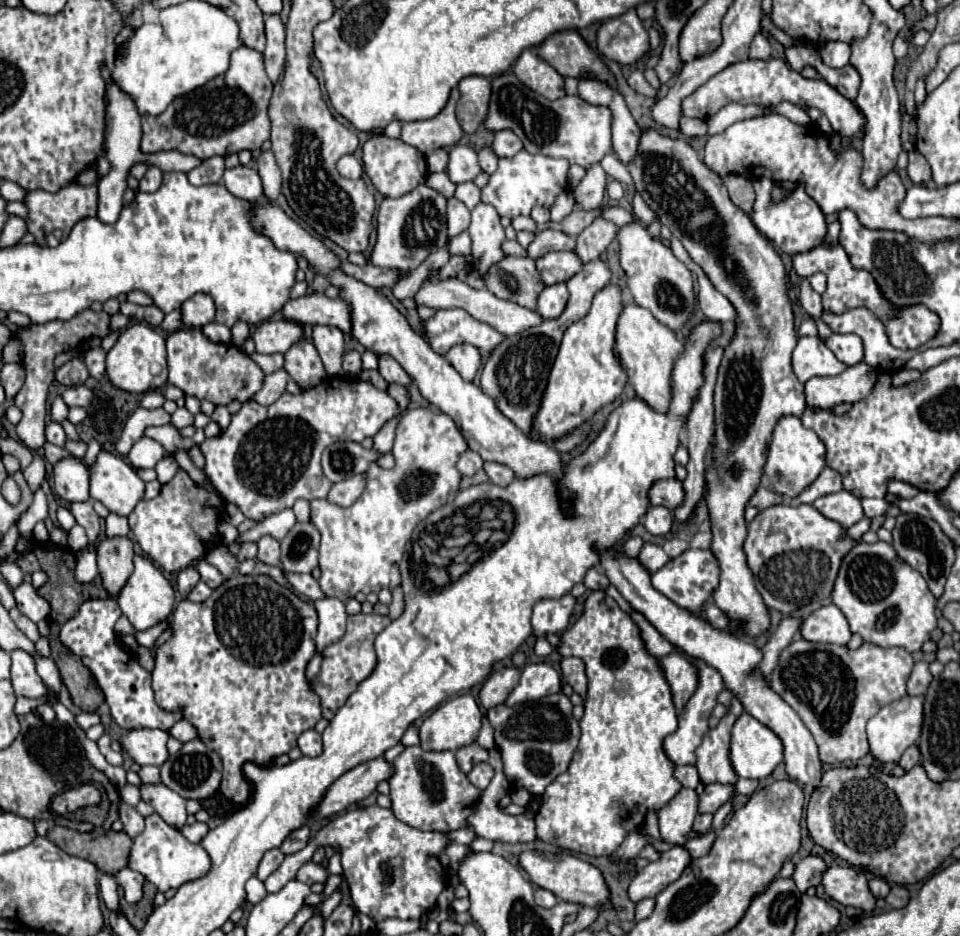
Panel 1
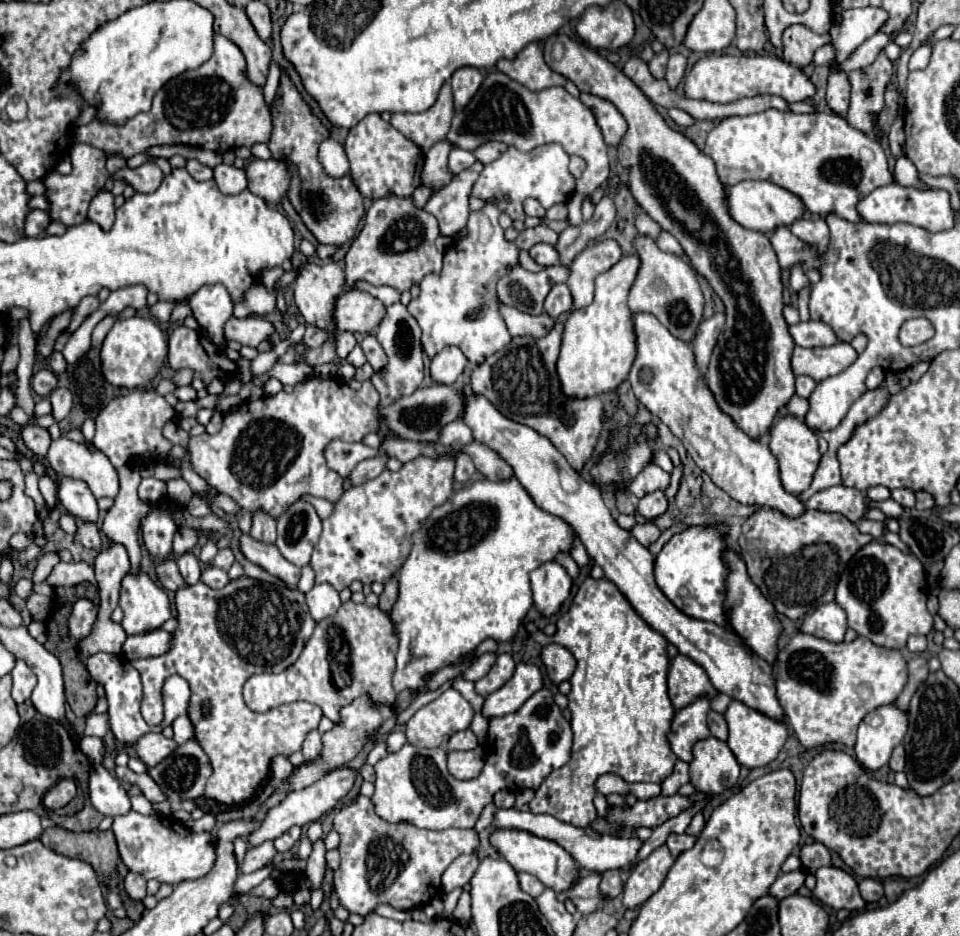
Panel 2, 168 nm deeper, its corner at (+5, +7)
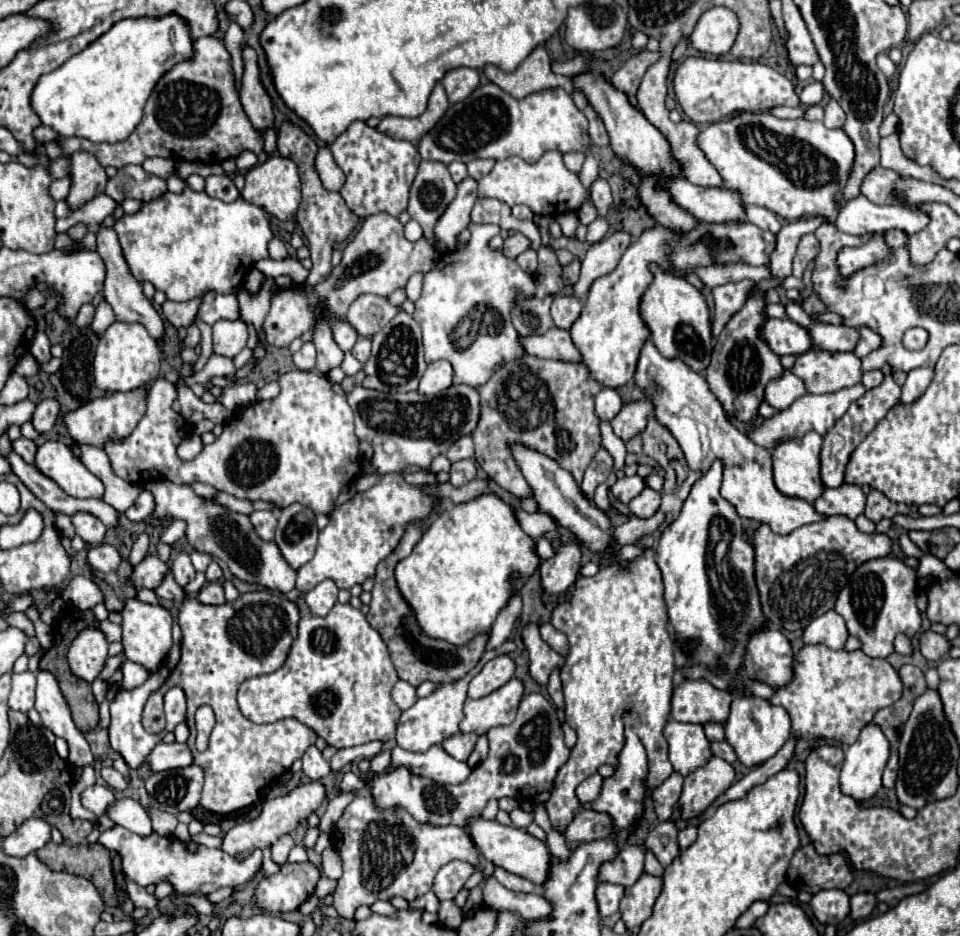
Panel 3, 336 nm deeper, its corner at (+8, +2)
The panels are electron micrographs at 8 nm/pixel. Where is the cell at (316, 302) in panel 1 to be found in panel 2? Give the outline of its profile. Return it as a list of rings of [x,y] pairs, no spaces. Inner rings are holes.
[[[344,291],[334,303],[336,331],[370,333],[384,317],[384,305],[364,291]]]

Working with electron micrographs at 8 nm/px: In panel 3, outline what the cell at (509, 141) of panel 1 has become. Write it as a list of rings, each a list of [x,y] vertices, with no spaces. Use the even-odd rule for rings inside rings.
[[[473,160],[467,164],[467,172],[473,180],[481,180],[487,172],[491,172],[493,166],[495,166],[495,160]]]

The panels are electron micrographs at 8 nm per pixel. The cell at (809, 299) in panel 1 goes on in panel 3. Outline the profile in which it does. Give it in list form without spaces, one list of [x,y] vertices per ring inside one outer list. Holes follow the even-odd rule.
[[[807,234],[801,238],[799,242],[799,248],[797,248],[797,254],[795,254],[795,260],[793,260],[793,276],[795,278],[801,278],[807,264],[819,254],[819,240],[813,236],[813,234]]]

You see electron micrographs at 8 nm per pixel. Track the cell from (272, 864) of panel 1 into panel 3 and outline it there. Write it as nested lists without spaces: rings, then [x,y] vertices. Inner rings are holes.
[[[115,826],[103,832],[97,842],[107,850],[117,850],[121,854],[123,870],[129,880],[137,882],[139,886],[159,884],[161,880],[167,880],[179,894],[211,894],[225,886],[237,888],[247,880],[251,880],[261,868],[261,850],[255,850],[245,860],[237,860],[219,848],[205,848],[205,846],[199,846],[199,850],[191,854],[185,848],[185,844],[175,836],[159,836],[153,832],[149,838],[141,838],[125,830],[123,826]]]

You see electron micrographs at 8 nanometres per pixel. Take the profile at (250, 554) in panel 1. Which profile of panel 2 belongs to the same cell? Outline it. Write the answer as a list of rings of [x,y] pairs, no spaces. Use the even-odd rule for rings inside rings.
[[[230,547],[220,549],[212,563],[214,563],[216,567],[220,567],[220,569],[226,569],[226,571],[228,571],[228,569],[232,567],[232,563],[234,563],[234,553],[232,553],[232,549],[230,549]]]

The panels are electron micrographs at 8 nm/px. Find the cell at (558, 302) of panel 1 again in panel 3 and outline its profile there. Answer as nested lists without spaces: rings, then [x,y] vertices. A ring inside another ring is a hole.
[[[555,296],[553,298],[553,306],[551,306],[551,316],[557,328],[569,330],[573,326],[573,322],[579,318],[583,306],[577,298],[573,296]]]

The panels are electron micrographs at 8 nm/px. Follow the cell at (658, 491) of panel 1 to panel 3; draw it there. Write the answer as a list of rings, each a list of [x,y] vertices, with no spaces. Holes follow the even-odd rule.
[[[623,476],[623,478],[619,478],[613,486],[611,486],[611,492],[613,492],[613,496],[617,498],[617,500],[621,500],[621,502],[629,502],[629,500],[633,500],[637,494],[641,494],[641,490],[645,488],[645,482],[643,482],[643,478],[639,478],[639,476]]]

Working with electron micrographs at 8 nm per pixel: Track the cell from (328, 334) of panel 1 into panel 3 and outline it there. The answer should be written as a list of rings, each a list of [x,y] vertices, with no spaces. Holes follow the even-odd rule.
[[[305,342],[303,348],[293,354],[293,362],[299,370],[313,370],[315,368],[315,346],[313,346],[313,342]]]

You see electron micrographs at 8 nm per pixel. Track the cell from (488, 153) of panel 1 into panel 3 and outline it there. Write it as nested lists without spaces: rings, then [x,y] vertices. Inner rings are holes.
[[[465,178],[457,186],[455,200],[447,206],[445,214],[437,222],[435,234],[437,234],[439,252],[451,252],[455,248],[459,232],[465,230],[471,222],[469,214],[471,214],[475,200],[477,200],[477,182],[473,178]]]

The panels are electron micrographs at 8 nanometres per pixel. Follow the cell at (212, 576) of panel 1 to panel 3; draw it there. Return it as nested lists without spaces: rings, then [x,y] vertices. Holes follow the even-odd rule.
[[[209,582],[201,588],[199,592],[199,602],[201,604],[225,604],[225,596],[223,596],[223,588],[219,582]]]

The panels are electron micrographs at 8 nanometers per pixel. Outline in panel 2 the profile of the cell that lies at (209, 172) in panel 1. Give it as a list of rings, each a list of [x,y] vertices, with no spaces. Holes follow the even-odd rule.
[[[188,159],[186,171],[196,179],[196,181],[208,181],[212,179],[212,169],[208,165],[202,165],[198,159]]]

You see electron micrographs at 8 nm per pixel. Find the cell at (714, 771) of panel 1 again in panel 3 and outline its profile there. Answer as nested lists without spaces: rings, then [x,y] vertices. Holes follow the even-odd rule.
[[[713,756],[705,766],[697,768],[685,778],[683,794],[679,798],[681,820],[695,820],[733,784],[733,766]]]

